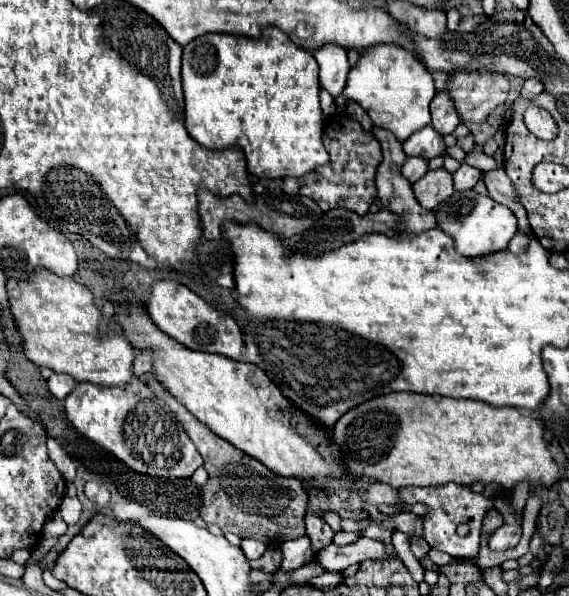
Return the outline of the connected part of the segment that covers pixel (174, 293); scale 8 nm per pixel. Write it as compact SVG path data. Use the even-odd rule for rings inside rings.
M155 281L151 289L151 299L147 303L147 311L153 323L161 331L165 331L169 337L177 339L185 347L193 351L209 351L209 353L217 353L241 361L243 335L237 321L229 313L211 307L207 301L203 301L197 293L193 293L185 285L177 281Z

